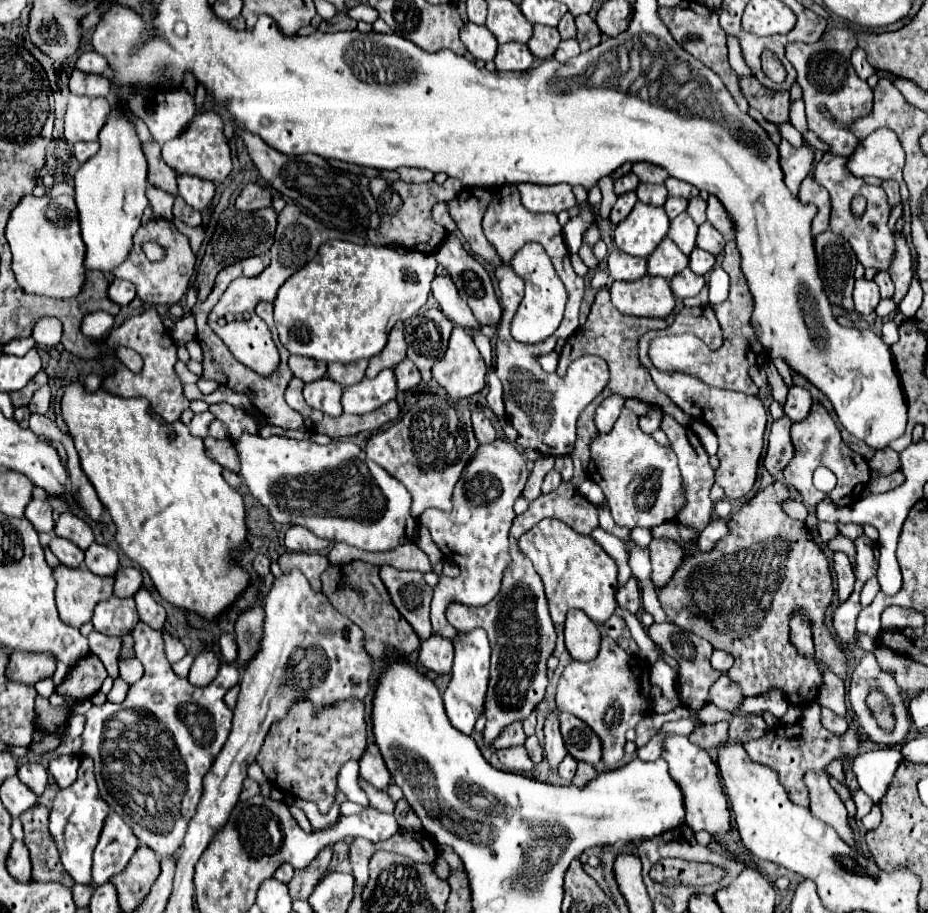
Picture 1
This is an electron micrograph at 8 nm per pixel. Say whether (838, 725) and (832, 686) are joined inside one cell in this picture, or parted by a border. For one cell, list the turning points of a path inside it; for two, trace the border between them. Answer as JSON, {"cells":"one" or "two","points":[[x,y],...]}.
{"cells":"two","points":[[822,708],[828,707],[829,709],[831,709],[831,711],[833,711],[833,713],[835,713],[835,715],[844,717]]}

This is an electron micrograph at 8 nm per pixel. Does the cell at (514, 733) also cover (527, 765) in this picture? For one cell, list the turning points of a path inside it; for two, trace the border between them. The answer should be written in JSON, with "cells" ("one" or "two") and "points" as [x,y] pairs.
{"cells":"two","points":[[497,750],[506,749],[507,747],[524,746]]}

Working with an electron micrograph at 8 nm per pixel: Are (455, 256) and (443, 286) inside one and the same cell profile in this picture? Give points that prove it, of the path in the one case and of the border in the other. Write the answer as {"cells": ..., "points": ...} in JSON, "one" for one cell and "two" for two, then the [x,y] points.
{"cells":"two","points":[[449,276],[455,282],[455,287],[458,289],[461,299],[467,302],[476,320],[482,326]]}

